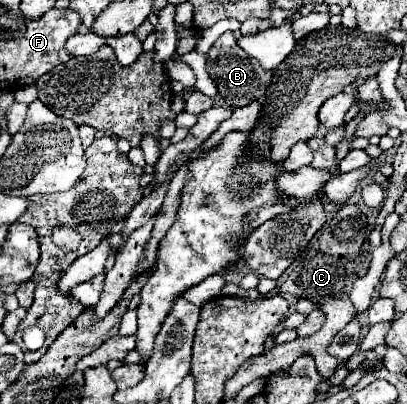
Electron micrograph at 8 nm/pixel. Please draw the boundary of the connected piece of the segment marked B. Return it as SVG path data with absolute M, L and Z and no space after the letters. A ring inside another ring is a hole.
M233 32L221 34L217 38L217 42L211 46L211 50L207 52L207 72L215 80L215 84L219 88L219 94L227 100L229 106L235 106L235 108L251 104L253 100L259 100L259 88L267 88L269 78L271 78L271 74L265 74L261 70L261 66L257 66L257 62L253 62L253 58L249 58L235 44Z

